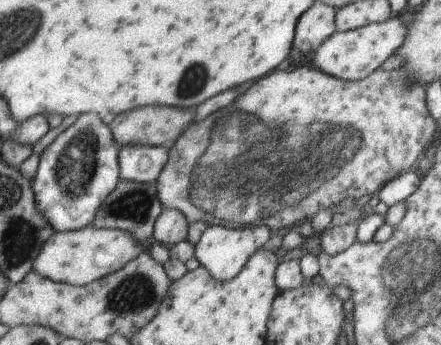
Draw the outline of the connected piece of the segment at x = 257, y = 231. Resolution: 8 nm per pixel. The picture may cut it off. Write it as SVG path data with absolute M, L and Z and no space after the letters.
M263 225L245 227L208 226L208 229L202 233L195 245L194 256L200 262L200 266L204 266L215 280L227 282L240 273L240 270L255 251L266 245L266 241L272 235L270 230Z

